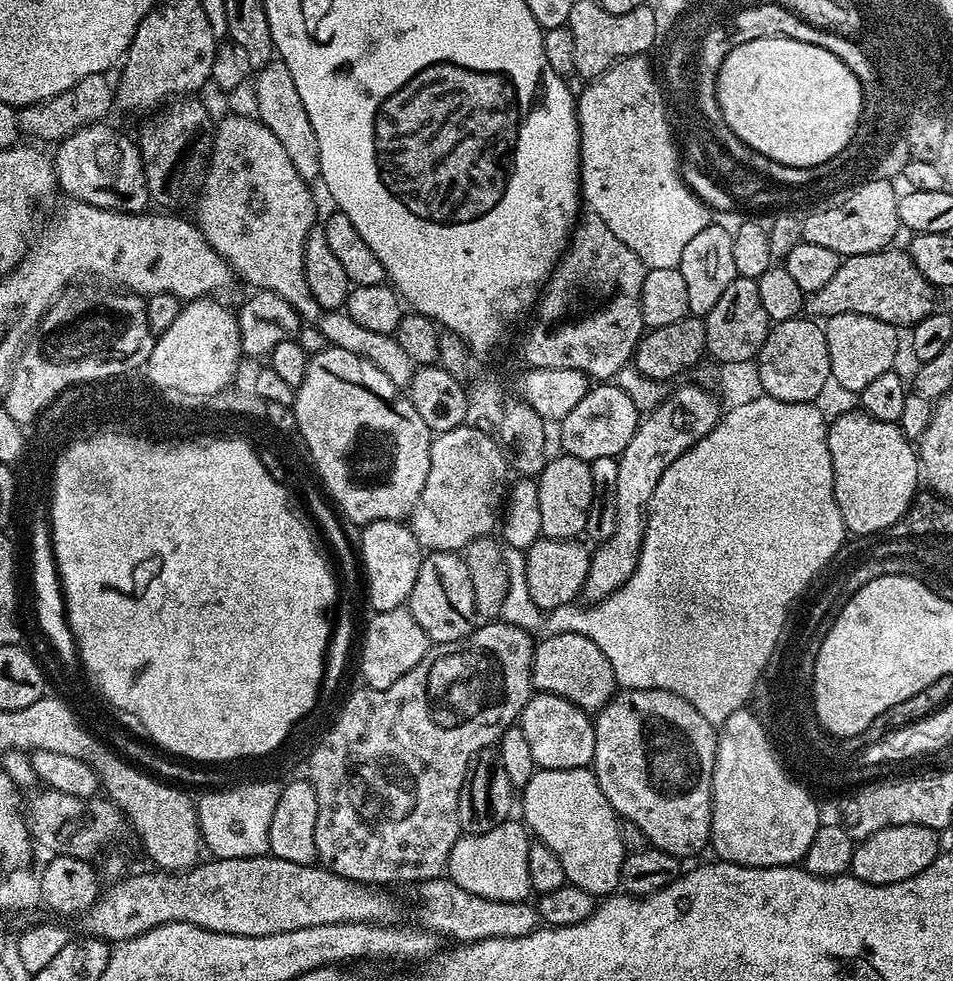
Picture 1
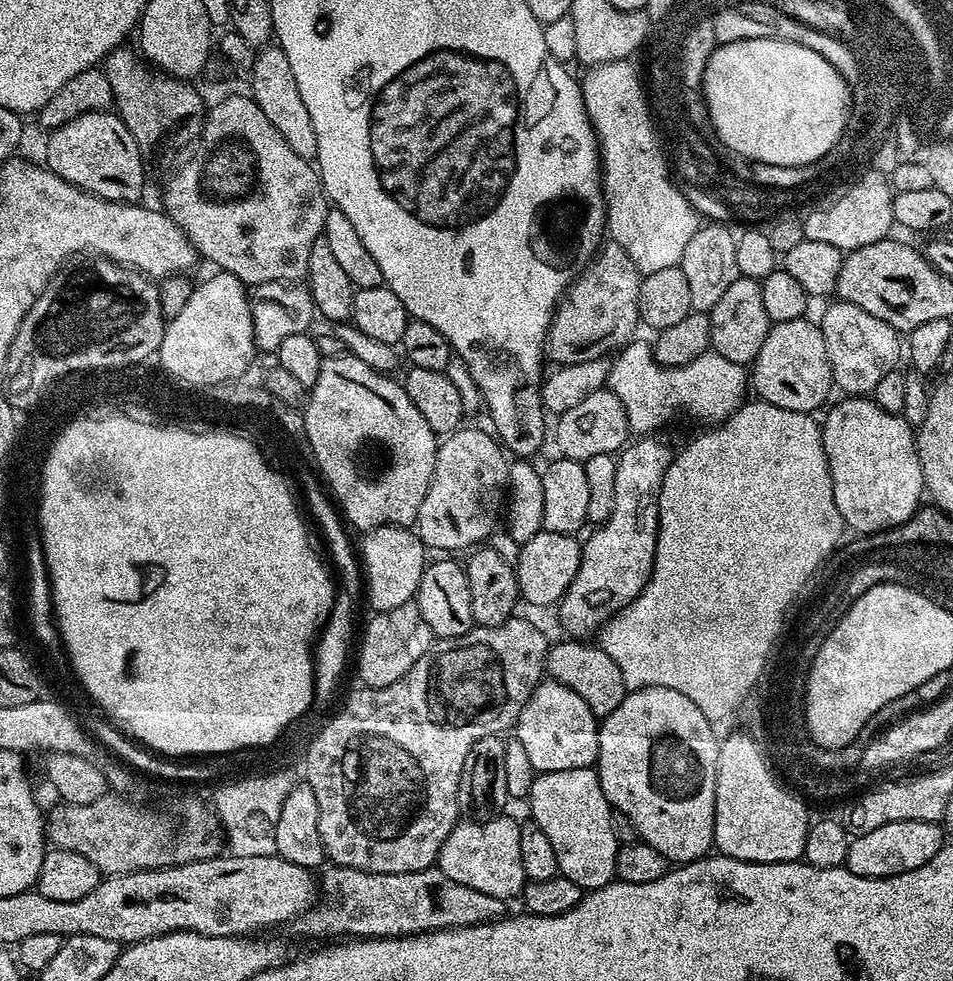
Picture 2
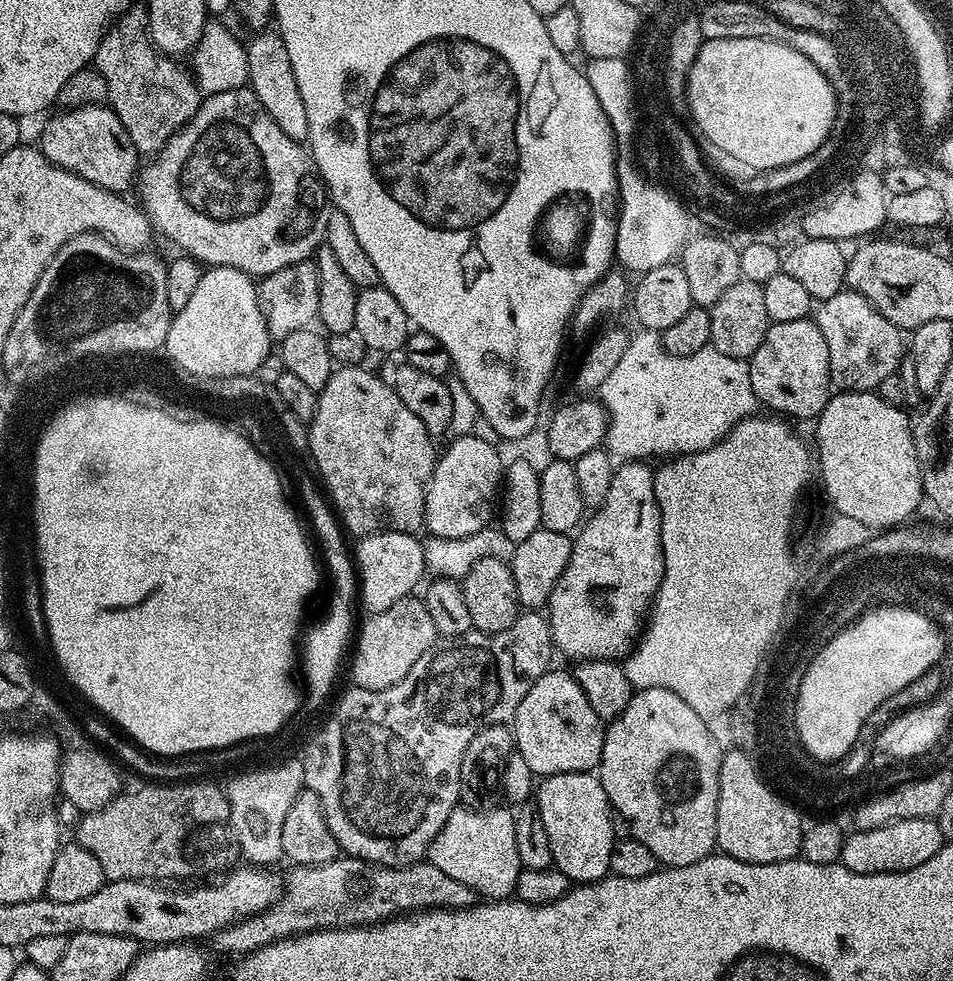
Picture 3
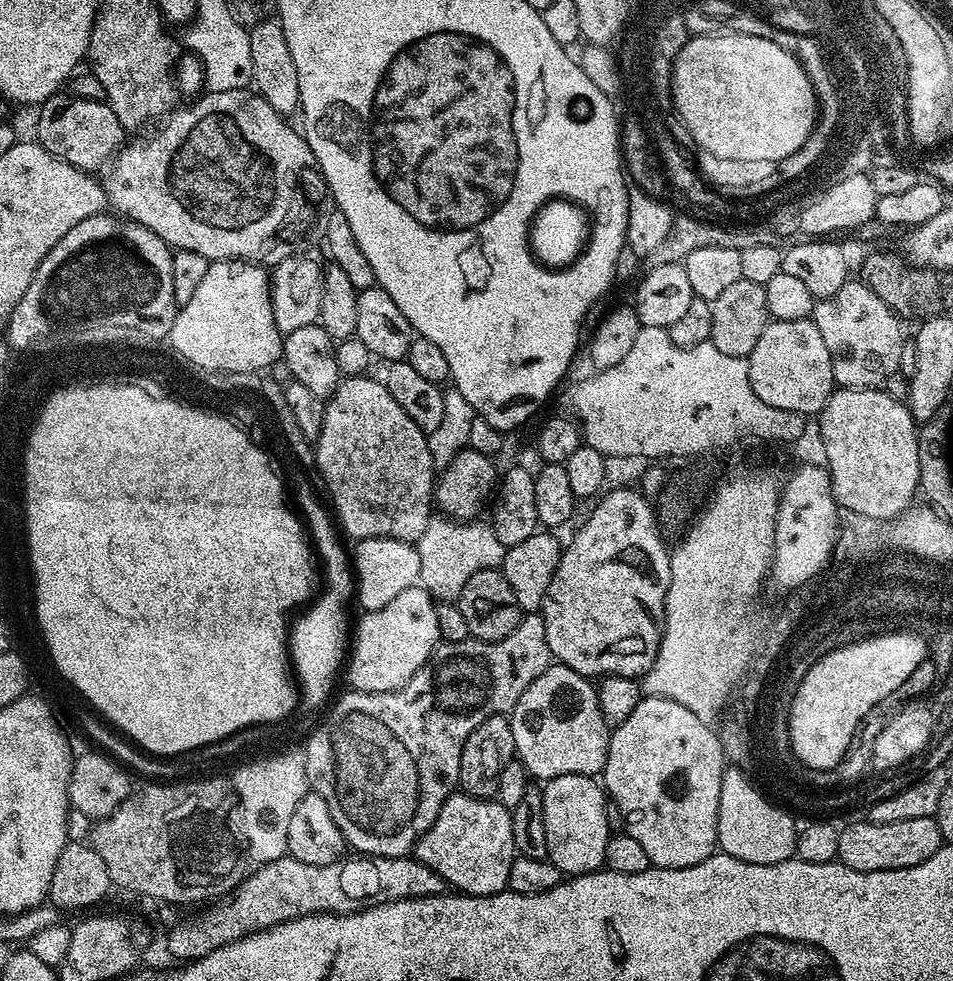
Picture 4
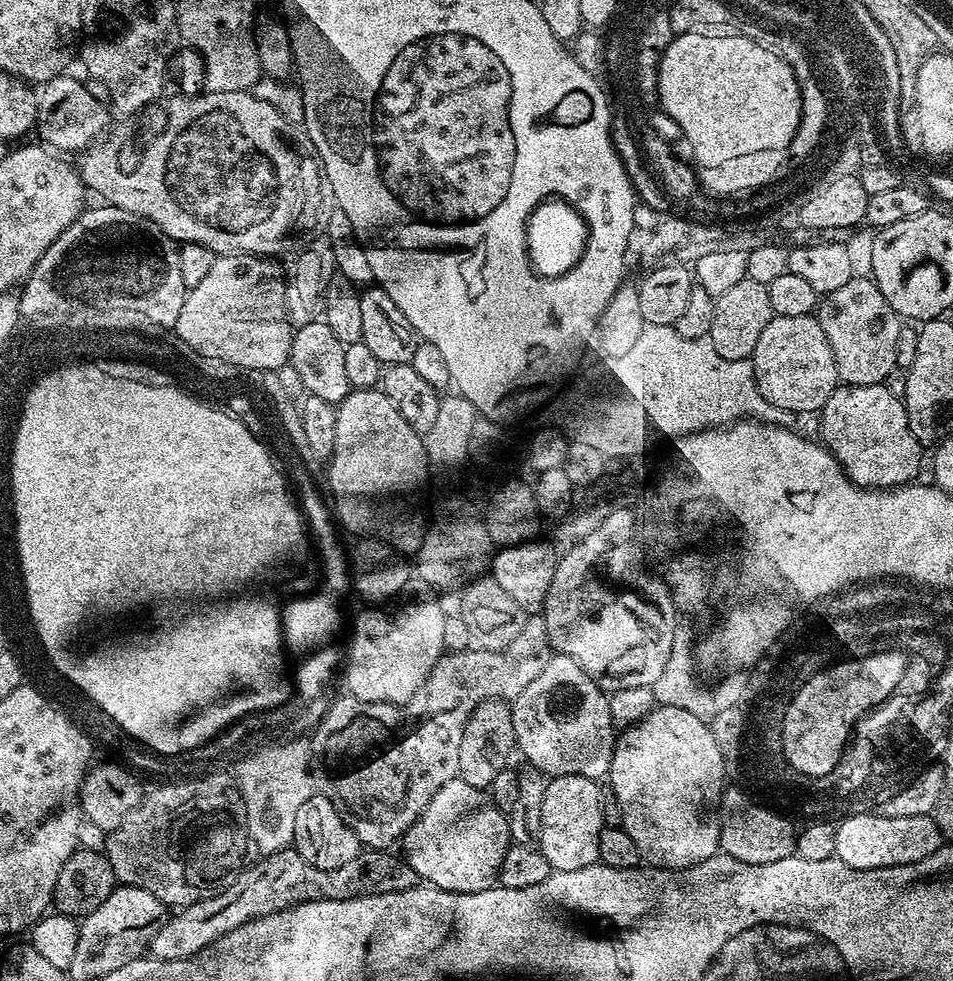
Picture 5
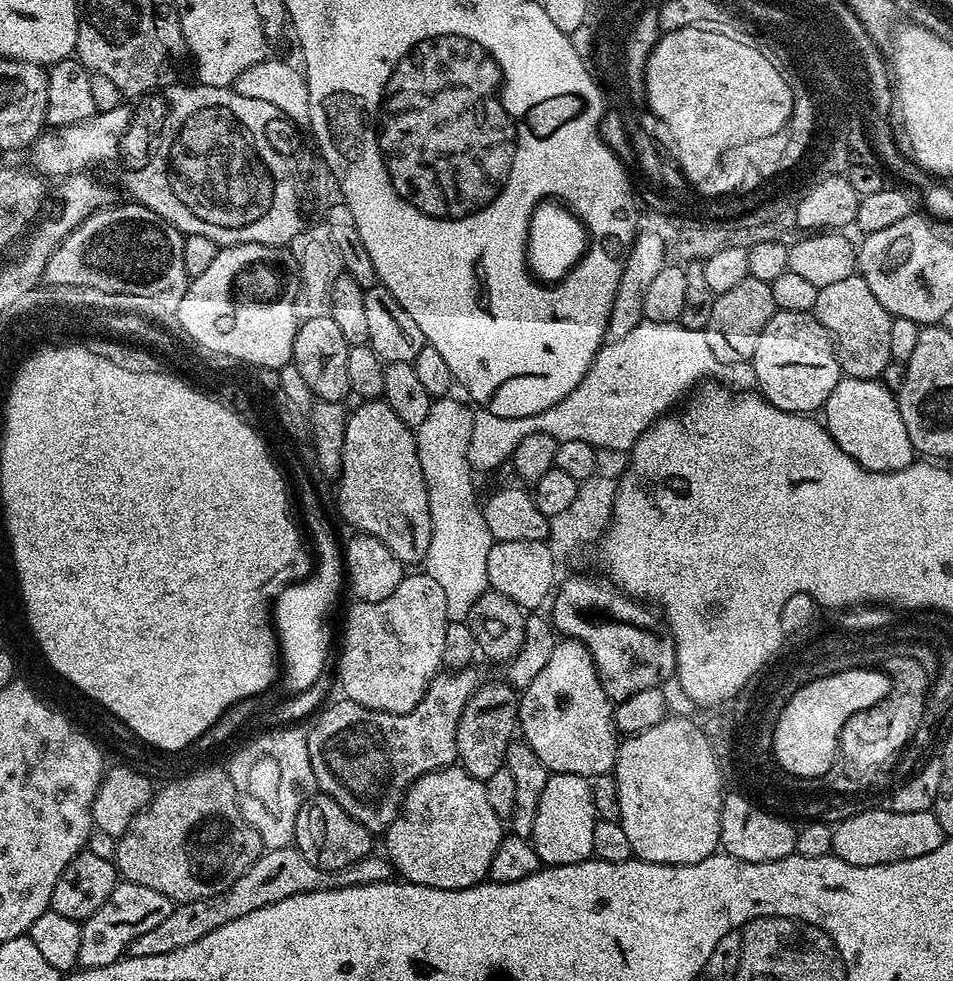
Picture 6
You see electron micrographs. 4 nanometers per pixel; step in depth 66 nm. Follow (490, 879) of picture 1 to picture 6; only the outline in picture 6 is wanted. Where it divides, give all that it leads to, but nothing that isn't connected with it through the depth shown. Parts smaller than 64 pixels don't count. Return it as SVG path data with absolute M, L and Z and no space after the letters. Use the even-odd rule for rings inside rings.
M449 766L408 785L396 816L383 833L383 851L409 884L446 890L473 888L488 880L494 850L505 834L505 825L486 799L484 781L475 780L465 768Z

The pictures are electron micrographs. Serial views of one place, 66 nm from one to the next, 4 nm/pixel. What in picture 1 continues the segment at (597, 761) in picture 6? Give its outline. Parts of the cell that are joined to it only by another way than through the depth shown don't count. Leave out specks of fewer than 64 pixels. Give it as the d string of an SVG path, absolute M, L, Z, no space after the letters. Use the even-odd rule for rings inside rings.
M536 692L526 702L518 727L522 730L522 734L526 734L530 754L534 754L537 769L570 770L587 768L591 765L594 758L594 730L596 729L593 717L566 698Z

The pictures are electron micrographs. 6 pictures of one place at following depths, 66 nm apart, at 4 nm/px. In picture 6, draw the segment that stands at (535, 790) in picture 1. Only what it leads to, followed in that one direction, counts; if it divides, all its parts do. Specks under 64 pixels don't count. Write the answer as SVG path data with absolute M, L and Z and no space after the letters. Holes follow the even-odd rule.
M558 772L549 775L538 810L534 814L534 830L530 837L541 865L577 864L589 859L594 850L596 815L592 785L583 776Z

